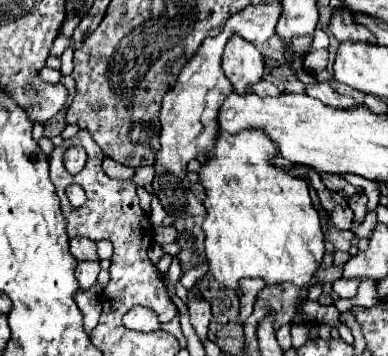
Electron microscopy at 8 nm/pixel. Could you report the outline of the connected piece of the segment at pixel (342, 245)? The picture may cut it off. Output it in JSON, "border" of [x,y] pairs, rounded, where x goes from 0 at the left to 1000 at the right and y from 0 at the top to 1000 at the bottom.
{"border":[[[848,626],[848,649],[838,649],[838,666],[863,688],[869,705],[899,705],[910,654],[905,654],[905,649],[874,649],[874,643],[863,643],[863,638]]]}

